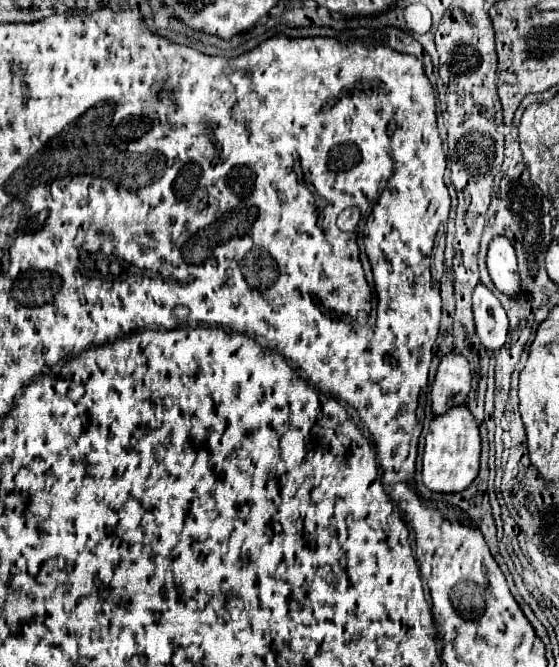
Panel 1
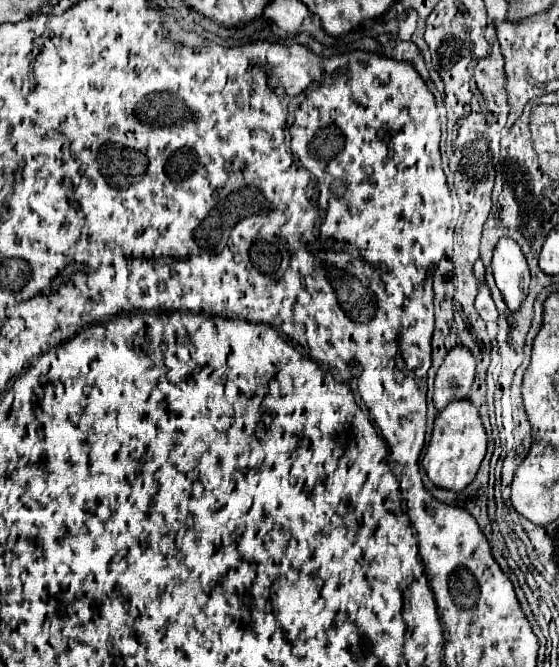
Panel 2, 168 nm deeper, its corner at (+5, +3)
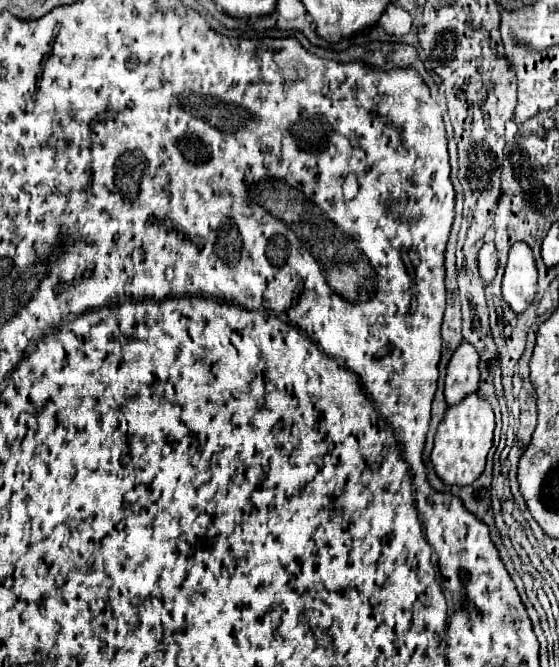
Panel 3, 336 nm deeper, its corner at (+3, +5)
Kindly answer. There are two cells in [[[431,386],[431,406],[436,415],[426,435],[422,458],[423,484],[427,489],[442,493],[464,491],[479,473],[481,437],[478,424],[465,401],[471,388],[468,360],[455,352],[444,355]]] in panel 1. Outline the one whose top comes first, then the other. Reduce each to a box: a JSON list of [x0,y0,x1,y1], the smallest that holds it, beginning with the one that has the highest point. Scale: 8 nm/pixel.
[[431,352,471,415],[422,404,481,493]]

